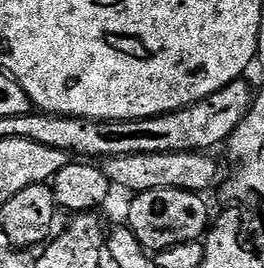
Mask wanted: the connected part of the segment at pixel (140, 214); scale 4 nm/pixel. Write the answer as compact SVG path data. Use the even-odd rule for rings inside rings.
M154 188L154 192L142 192L131 199L126 225L149 252L174 248L174 244L199 242L210 229L208 206L204 198L203 193L178 188Z

